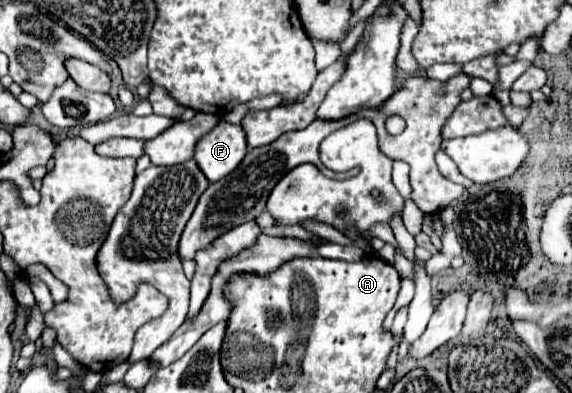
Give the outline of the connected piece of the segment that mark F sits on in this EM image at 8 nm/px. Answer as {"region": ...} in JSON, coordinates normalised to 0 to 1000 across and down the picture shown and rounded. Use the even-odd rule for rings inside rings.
{"region":[[[385,305],[346,361],[339,407],[367,463],[381,463],[416,427],[430,387],[430,341],[423,321]]]}

